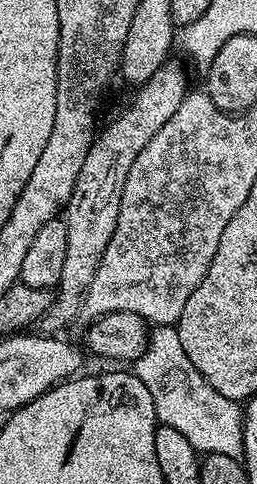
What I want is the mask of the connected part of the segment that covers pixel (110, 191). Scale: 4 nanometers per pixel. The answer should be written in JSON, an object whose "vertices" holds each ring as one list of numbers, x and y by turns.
{"vertices":[[176,60,164,62,136,91,133,103,110,124,102,129,97,139,87,152,87,160,83,160,83,168,79,172,79,180,75,180,75,192,71,192,71,200,63,211,67,228,67,260,63,260,63,276,56,291,51,308,43,312,43,316,35,326,46,336,60,335,71,322,82,313,85,305,85,293,91,288,91,280,95,280,95,272,99,268,99,260,103,260,103,252,107,244,111,244,111,236,115,232,115,224,119,220,119,208,123,196,123,184,127,184,127,172,131,172,131,164,151,144,151,138,175,112,179,112,179,104,183,104,190,89,189,78,185,70]]}

